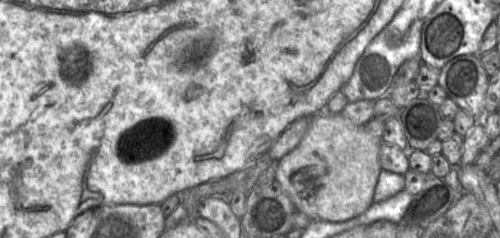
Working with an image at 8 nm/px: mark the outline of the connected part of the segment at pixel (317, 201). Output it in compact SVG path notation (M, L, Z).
M322 112L311 117L308 130L298 146L276 163L275 180L280 183L296 210L312 221L344 222L364 213L373 204L373 195L382 170L379 151L382 138L355 126L340 113Z

